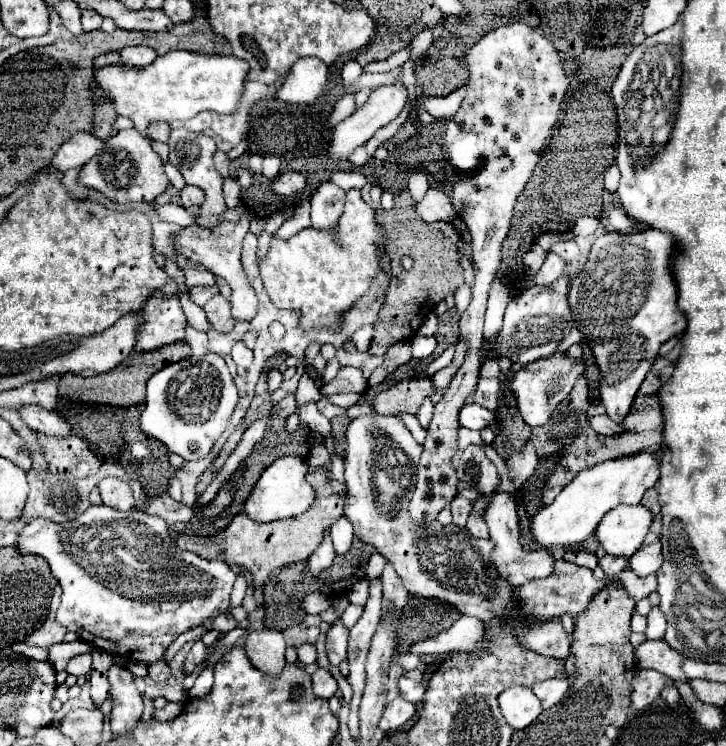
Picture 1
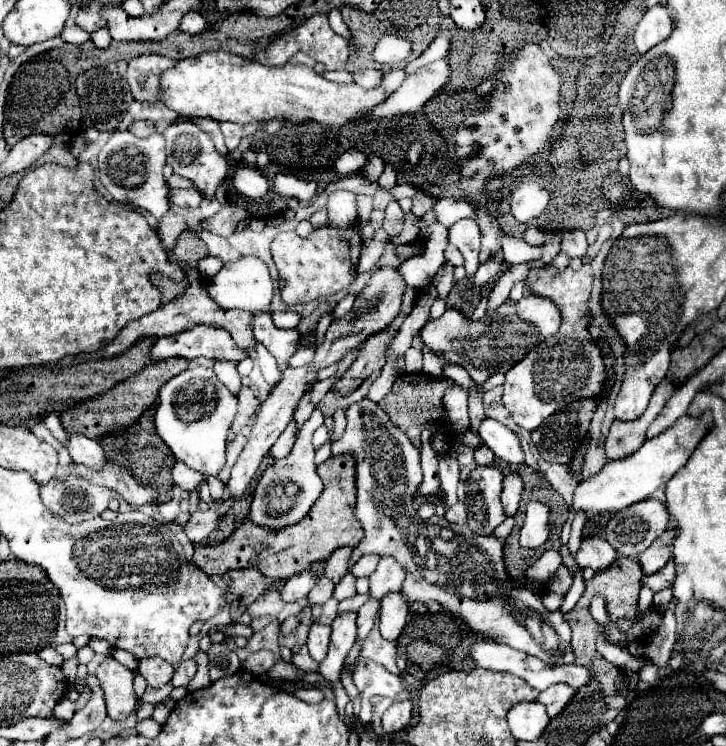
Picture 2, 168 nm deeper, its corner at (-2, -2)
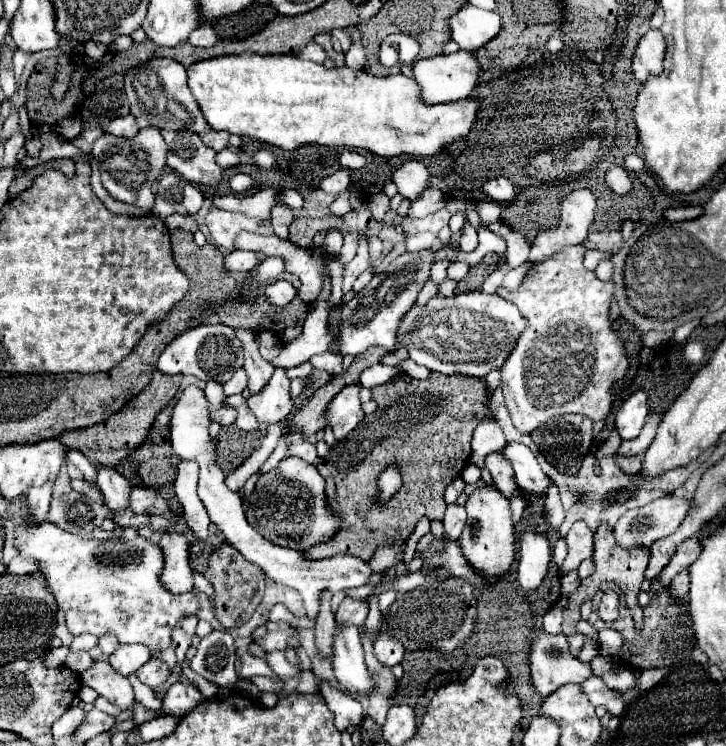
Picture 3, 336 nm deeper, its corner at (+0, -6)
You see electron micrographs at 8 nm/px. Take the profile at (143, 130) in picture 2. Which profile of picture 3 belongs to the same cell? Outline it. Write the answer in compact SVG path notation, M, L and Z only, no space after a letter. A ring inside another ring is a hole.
M132 114L124 116L124 118L116 118L112 122L108 122L106 126L102 126L104 132L114 134L114 136L122 136L122 138L132 138L140 128L136 124L136 118Z

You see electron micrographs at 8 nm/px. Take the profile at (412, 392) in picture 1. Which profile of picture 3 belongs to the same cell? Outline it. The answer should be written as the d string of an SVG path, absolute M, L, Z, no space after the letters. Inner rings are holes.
M400 372L390 382L372 388L372 398L378 404L378 410L366 416L356 430L352 430L344 440L338 440L326 458L318 462L318 472L326 480L326 500L330 508L344 518L344 526L332 542L324 546L312 546L304 552L306 558L330 558L334 554L352 554L358 558L372 558L376 548L390 542L404 542L412 532L416 522L426 516L428 520L444 518L444 488L452 484L470 458L470 440L476 424L482 418L494 418L490 412L490 398L486 382L480 378L470 378L462 374L444 376L432 372L426 380L414 380L408 374ZM388 466L396 466L402 474L400 490L386 502L376 502L378 494L378 476Z

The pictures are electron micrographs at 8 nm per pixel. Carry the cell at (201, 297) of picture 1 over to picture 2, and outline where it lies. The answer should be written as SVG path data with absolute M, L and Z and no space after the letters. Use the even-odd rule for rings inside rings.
M240 258L236 262L226 262L226 266L210 278L208 284L208 296L222 308L240 308L248 312L270 312L270 300L272 300L272 278L268 272L266 262L258 258Z

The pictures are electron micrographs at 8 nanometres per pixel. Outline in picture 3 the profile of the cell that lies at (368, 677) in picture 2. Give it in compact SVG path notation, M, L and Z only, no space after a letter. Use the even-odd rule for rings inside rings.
M336 624L332 644L332 670L340 684L358 694L370 694L374 682L364 664L364 650L360 642L360 628L352 624Z

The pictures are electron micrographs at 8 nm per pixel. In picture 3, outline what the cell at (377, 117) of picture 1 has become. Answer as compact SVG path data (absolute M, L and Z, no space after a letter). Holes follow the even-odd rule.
M464 50L450 54L450 56L440 54L440 56L424 58L414 64L414 78L420 84L422 98L428 104L444 104L444 102L468 98L472 94L472 90L480 84L480 72L482 72L482 66L478 64L476 56L472 52L464 52Z

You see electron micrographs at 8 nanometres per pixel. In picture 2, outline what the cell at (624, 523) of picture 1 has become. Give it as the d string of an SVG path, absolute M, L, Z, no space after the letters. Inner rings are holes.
M660 500L636 502L608 520L606 540L620 556L638 558L666 530L668 518L668 510Z

